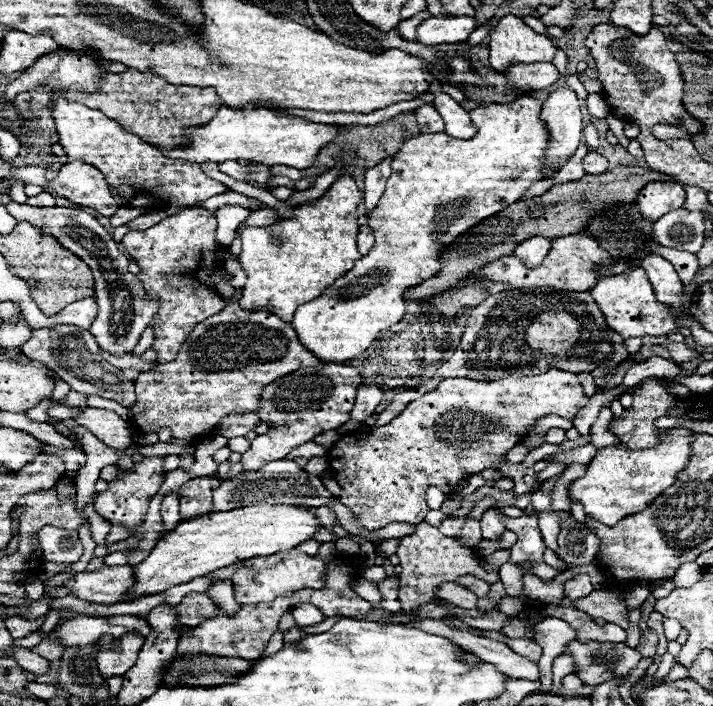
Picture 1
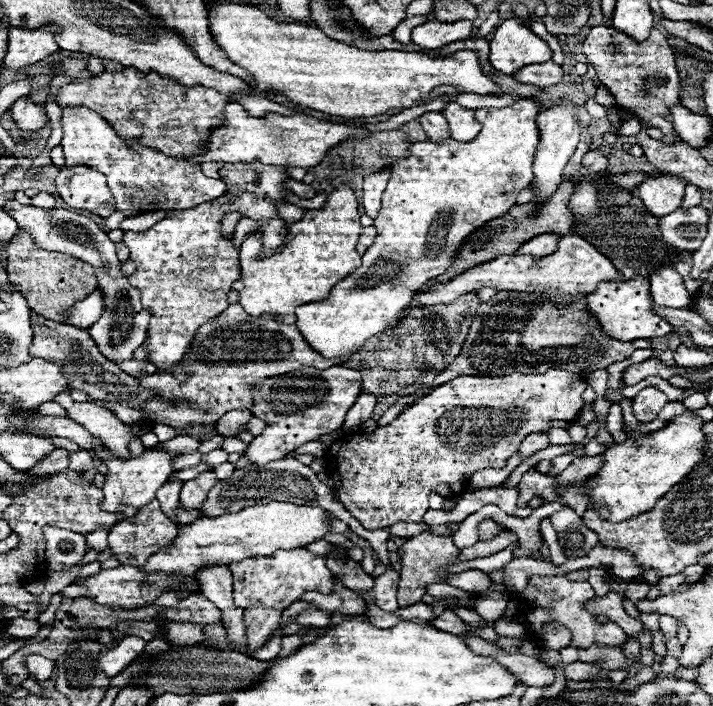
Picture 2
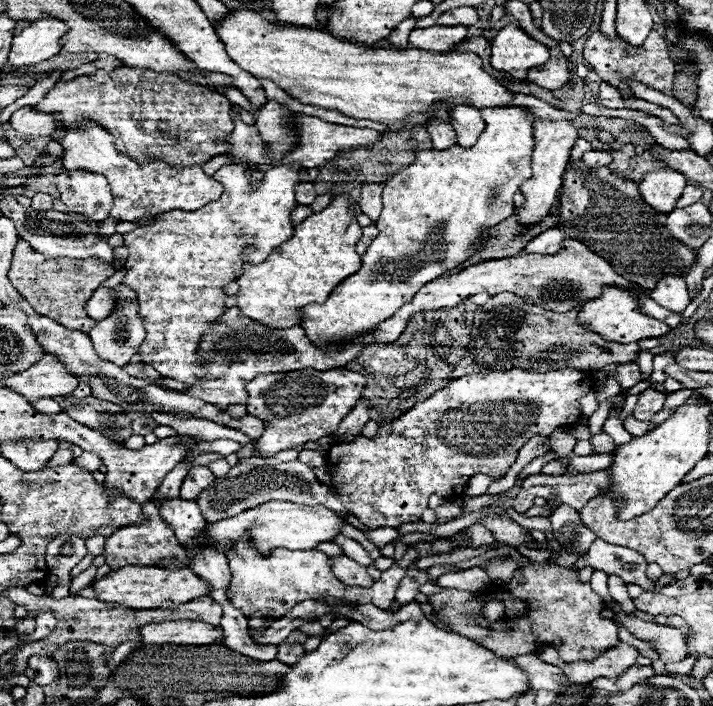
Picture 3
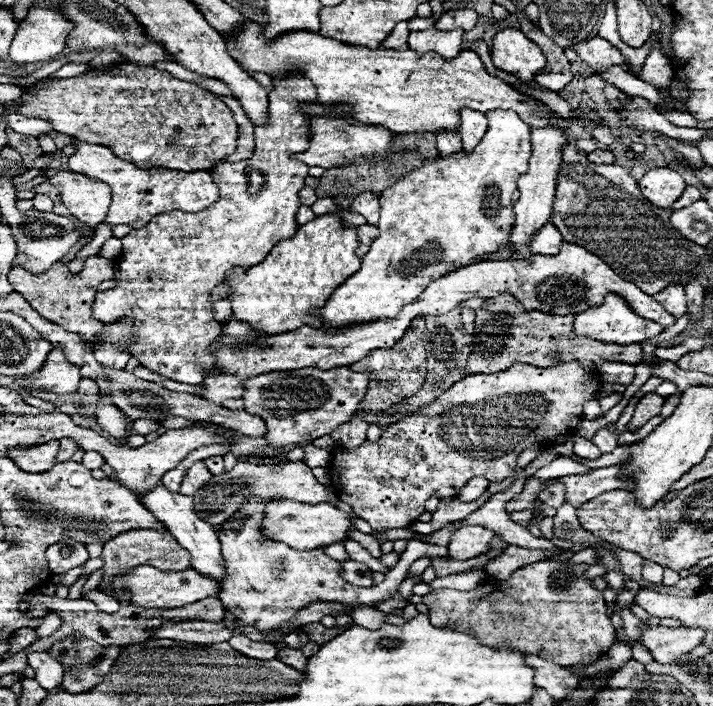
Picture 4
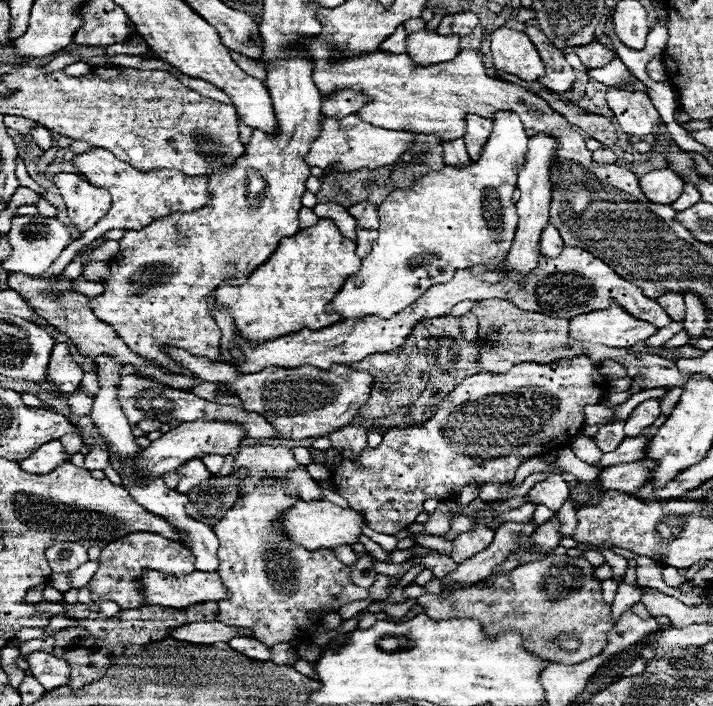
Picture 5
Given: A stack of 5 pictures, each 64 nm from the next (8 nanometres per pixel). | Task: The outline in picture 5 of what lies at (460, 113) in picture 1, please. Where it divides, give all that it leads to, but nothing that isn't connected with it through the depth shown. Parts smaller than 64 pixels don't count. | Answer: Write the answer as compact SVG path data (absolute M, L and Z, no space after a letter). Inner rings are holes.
M470 114L466 118L466 136L464 136L464 142L466 142L468 154L470 154L472 160L478 160L486 140L490 138L492 126L494 126L492 118L482 118L482 116L474 116L474 114Z

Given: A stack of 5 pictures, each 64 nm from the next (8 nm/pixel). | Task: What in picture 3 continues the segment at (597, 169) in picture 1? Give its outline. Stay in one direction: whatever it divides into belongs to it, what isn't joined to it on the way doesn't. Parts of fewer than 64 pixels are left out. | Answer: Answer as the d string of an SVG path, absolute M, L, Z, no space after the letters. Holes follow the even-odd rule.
M590 150L582 156L582 160L592 166L592 168L598 168L598 166L608 166L612 162L612 156L610 152L600 152L600 150Z

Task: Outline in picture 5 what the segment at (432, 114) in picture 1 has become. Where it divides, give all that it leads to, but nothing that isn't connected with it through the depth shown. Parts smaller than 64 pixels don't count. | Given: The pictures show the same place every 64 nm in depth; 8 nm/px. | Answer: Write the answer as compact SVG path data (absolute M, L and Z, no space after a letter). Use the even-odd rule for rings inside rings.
M452 140L452 142L442 142L444 146L444 162L458 168L458 166L468 166L470 158L466 152L466 144L464 140Z

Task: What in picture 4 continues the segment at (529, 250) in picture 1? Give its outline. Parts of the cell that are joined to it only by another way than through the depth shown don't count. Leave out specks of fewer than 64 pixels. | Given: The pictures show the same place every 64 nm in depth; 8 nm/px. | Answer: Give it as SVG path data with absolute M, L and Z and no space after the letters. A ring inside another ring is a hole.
M548 222L532 240L532 252L534 254L558 254L560 252L560 246L562 246L562 236L560 232L556 230L556 226L552 222Z

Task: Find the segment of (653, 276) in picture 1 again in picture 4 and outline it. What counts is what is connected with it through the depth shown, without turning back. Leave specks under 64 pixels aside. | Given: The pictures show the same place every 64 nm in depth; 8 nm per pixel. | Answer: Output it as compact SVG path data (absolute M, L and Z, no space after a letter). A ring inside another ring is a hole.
M668 286L662 292L654 294L654 300L658 300L674 318L680 318L686 314L684 286Z

